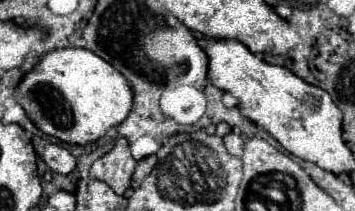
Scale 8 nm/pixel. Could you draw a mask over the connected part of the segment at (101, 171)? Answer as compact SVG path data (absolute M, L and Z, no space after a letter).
M118 140L118 144L98 158L92 168L88 170L88 178L100 180L106 186L110 186L116 194L124 194L130 186L130 176L134 172L134 158L128 152L128 146L124 140Z

